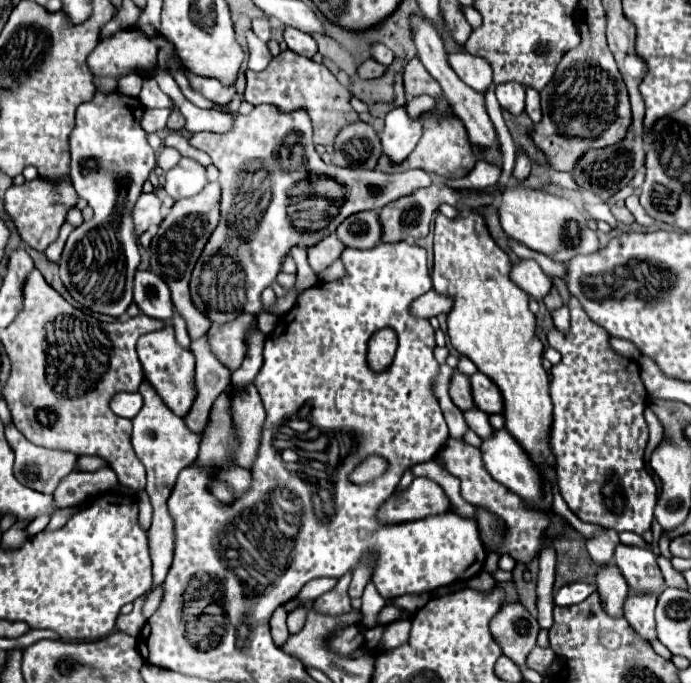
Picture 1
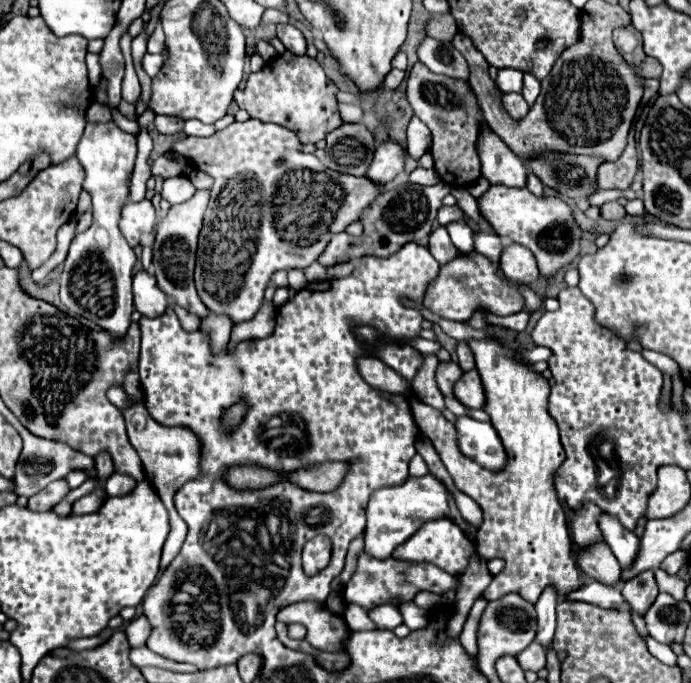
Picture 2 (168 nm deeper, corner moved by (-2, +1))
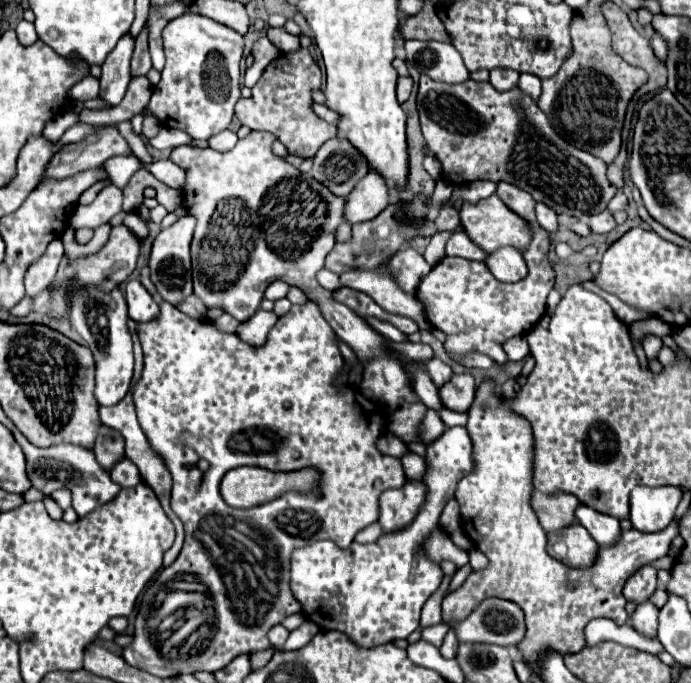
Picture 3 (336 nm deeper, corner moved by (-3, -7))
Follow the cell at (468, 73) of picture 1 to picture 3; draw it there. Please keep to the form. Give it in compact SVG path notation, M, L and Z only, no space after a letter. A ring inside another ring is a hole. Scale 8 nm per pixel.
M406 40L406 62L412 64L420 74L428 74L436 82L458 84L470 78L468 68L462 62L462 56L452 44L444 42L422 42Z

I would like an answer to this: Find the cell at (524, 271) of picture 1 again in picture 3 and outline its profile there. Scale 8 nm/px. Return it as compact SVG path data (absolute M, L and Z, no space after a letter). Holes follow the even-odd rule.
M500 248L492 252L486 260L486 266L500 282L520 282L528 274L526 260L516 248Z

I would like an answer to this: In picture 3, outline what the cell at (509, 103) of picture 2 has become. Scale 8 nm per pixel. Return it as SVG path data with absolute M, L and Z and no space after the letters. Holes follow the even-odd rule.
M422 74L416 104L424 140L430 152L442 164L442 178L446 178L456 186L474 180L492 180L492 182L506 180L530 192L534 200L548 204L556 214L568 216L578 216L578 212L598 214L608 206L610 198L616 194L616 186L612 186L606 178L604 160L588 152L580 152L578 148L572 148L566 140L562 140L552 130L548 118L536 106L536 102L530 100L530 96L524 96L520 88L512 92L498 92L496 88L492 88L490 82L466 80L462 84L444 84Z

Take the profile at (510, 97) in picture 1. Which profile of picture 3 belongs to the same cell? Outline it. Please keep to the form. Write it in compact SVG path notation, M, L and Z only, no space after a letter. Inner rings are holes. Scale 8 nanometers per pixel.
M496 68L490 72L490 84L500 90L500 92L506 92L506 90L514 90L518 88L518 72L514 70L504 70L504 68Z

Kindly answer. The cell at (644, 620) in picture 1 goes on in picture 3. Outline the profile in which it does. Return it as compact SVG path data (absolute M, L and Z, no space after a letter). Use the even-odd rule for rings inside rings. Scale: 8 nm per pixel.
M644 566L624 586L624 598L636 604L648 602L654 592L656 592L656 568L654 566Z

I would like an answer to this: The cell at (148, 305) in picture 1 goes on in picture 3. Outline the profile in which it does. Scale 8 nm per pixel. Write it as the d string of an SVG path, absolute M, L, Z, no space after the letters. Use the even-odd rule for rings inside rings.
M130 280L126 284L126 302L128 302L128 316L136 322L150 322L160 314L160 306L142 286L140 280Z

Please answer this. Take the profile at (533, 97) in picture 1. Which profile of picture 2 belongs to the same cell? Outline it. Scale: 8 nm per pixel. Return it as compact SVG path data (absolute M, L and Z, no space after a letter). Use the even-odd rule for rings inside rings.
M525 72L525 78L523 78L523 98L527 100L527 104L531 106L535 102L535 98L539 96L539 80L535 76L531 76L529 72Z

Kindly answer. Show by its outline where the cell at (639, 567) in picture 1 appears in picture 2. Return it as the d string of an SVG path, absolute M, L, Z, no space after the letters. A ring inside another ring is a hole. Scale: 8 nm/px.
M605 512L599 516L597 524L603 534L603 540L609 544L609 548L613 550L619 564L623 568L631 566L631 562L635 560L637 550L639 550L639 538L631 530L623 528L619 524L619 520L615 520L613 516L607 516Z

